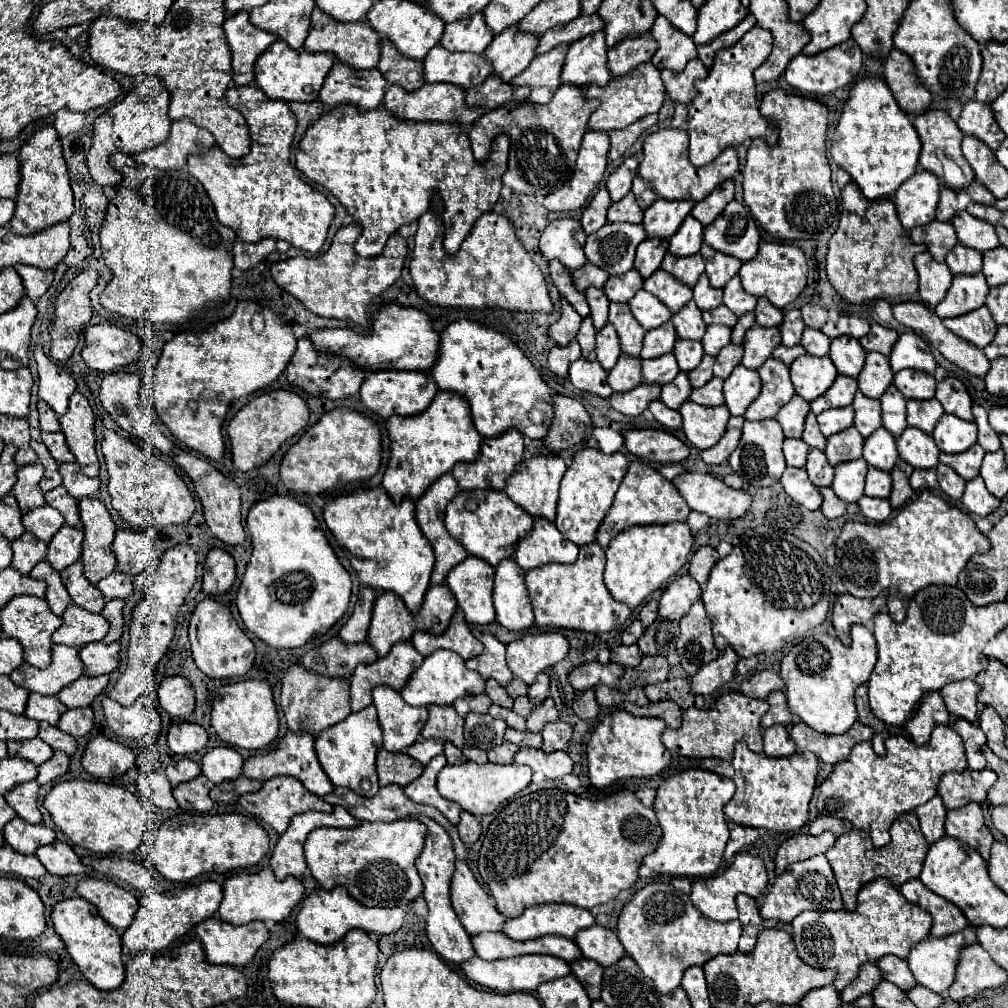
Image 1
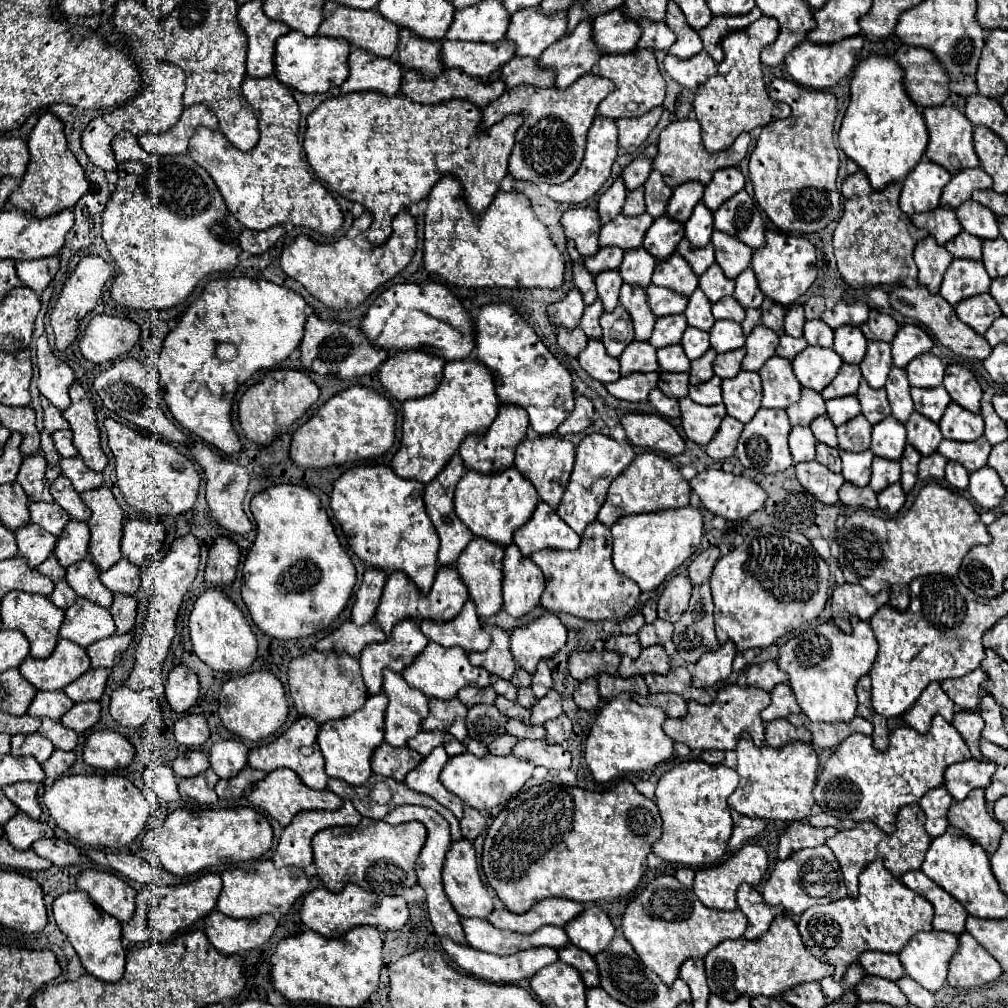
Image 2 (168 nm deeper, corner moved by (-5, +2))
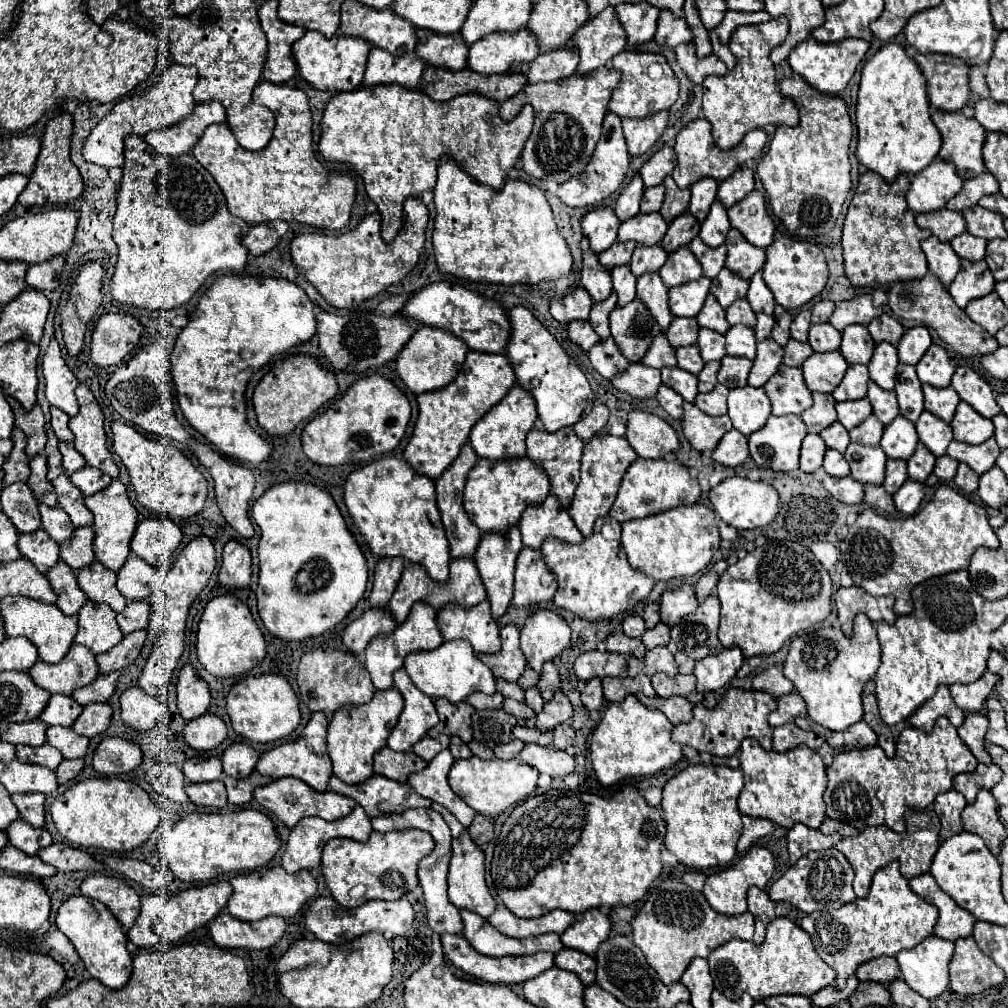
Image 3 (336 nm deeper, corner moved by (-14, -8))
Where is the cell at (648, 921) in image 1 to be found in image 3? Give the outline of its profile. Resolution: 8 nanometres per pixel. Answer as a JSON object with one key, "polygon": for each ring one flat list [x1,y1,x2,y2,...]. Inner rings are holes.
{"polygon":[[665,880,659,888,651,890,647,902,633,920,633,942,641,948,649,966,667,986,681,980,693,958,707,958,731,938,751,940,753,916,749,912,739,916,717,914,701,892,693,892,681,880]]}

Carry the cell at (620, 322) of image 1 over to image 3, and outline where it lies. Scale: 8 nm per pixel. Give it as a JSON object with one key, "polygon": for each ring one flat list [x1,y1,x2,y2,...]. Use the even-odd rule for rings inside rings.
{"polygon":[[647,274,637,278,637,298,647,306,647,310,657,320,661,332,665,332,673,320,667,308,667,286,661,282,659,274]]}

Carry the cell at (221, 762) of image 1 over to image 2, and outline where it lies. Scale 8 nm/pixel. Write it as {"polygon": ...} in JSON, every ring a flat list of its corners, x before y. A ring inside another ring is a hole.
{"polygon":[[222,740,210,748,210,764,212,770,220,778,236,776,248,758,248,748,240,740]]}

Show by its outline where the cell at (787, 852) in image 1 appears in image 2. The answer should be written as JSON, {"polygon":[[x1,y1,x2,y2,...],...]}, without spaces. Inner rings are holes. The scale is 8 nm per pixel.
{"polygon":[[790,822,786,832,780,838,778,856,780,860,784,860,796,850,826,844,826,840,834,834,836,834,836,828,814,828,808,822]]}

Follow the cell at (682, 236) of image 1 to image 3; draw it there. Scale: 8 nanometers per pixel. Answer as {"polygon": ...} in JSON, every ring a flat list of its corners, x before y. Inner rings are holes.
{"polygon":[[719,200,713,202,709,216,701,222,701,232,699,238,709,246,709,248,717,248,725,242,727,232,729,232,729,218,727,218,727,210,719,204]]}

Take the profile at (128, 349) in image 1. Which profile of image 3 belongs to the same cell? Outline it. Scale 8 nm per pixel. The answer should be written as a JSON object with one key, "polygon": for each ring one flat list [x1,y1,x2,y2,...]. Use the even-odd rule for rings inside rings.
{"polygon":[[103,314,93,330,91,360,101,366,121,364,133,352,143,334,141,324,129,314]]}

